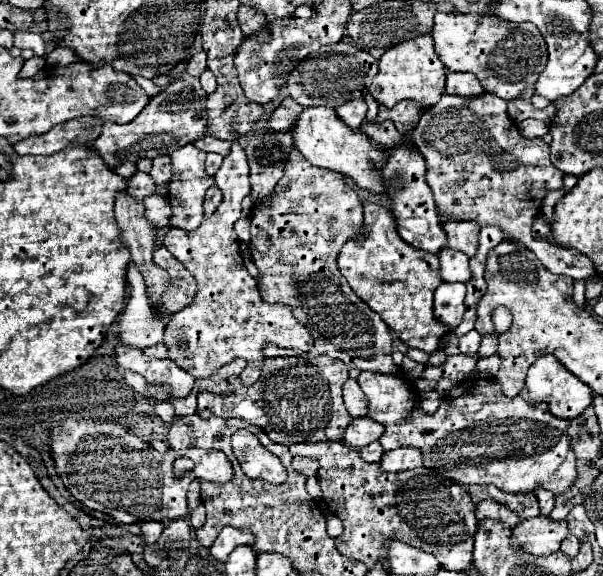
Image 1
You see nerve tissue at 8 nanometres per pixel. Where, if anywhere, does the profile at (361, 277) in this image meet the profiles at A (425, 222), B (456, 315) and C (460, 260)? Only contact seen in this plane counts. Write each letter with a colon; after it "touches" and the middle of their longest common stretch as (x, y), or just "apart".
A: touches (406, 241)
B: touches (432, 308)
C: touches (439, 268)

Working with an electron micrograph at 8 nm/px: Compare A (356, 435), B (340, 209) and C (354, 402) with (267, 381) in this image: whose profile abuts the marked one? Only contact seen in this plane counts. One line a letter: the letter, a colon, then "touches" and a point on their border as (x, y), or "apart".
A: touches (346, 429)
B: touches (333, 358)
C: touches (343, 399)

